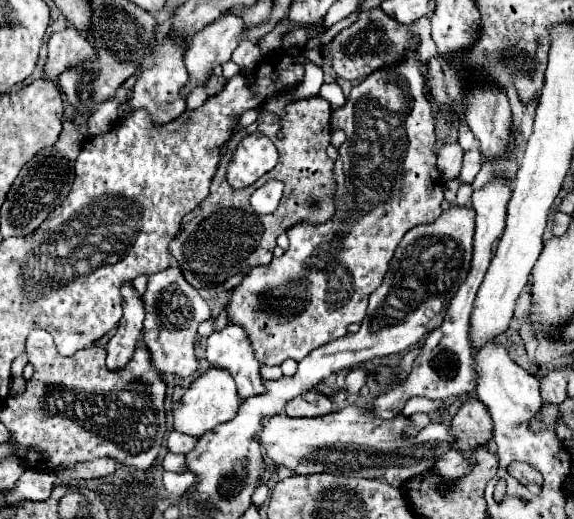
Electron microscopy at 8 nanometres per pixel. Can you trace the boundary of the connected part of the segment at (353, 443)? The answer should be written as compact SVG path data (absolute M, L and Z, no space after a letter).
M345 407L341 411L323 417L293 419L287 413L265 417L261 431L255 439L263 445L265 453L279 467L287 467L299 475L331 473L343 477L367 477L387 479L391 485L401 487L407 479L425 473L437 457L451 451L451 429L441 423L429 423L417 439L401 439L401 429L407 425L407 417L393 417L381 421L363 407Z

